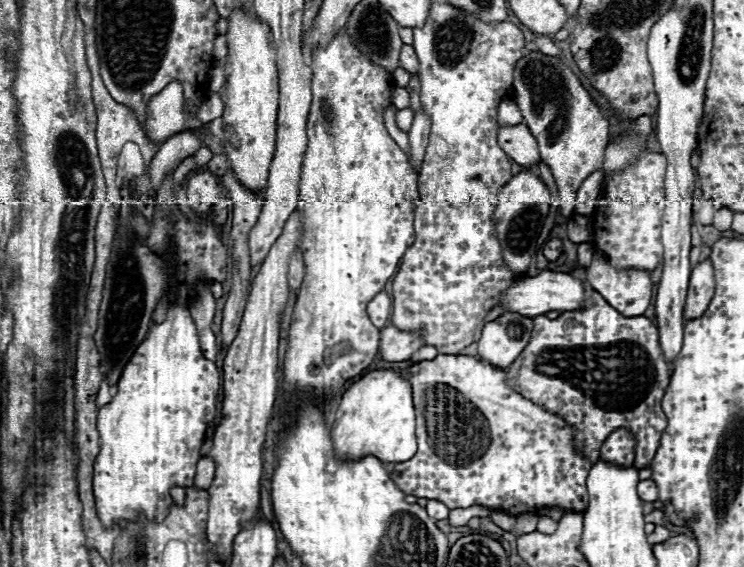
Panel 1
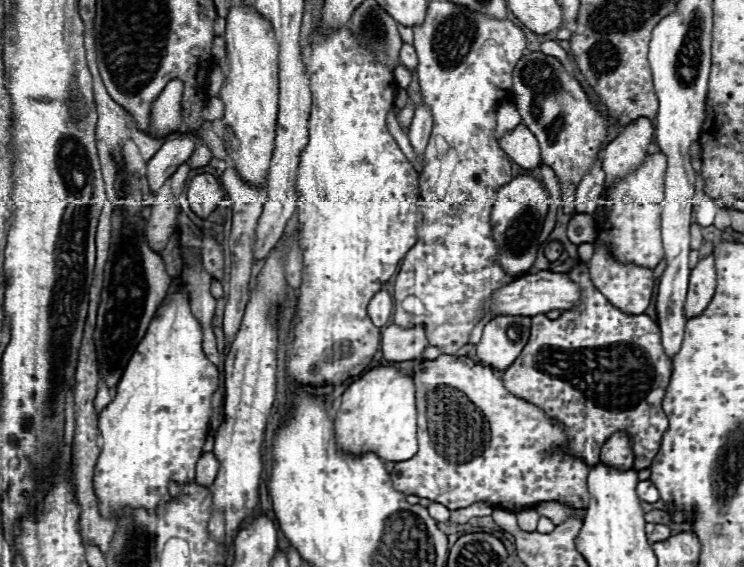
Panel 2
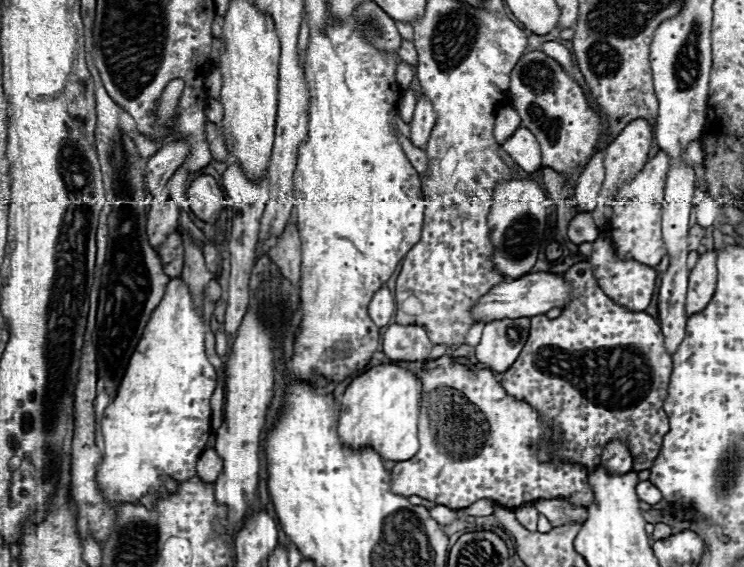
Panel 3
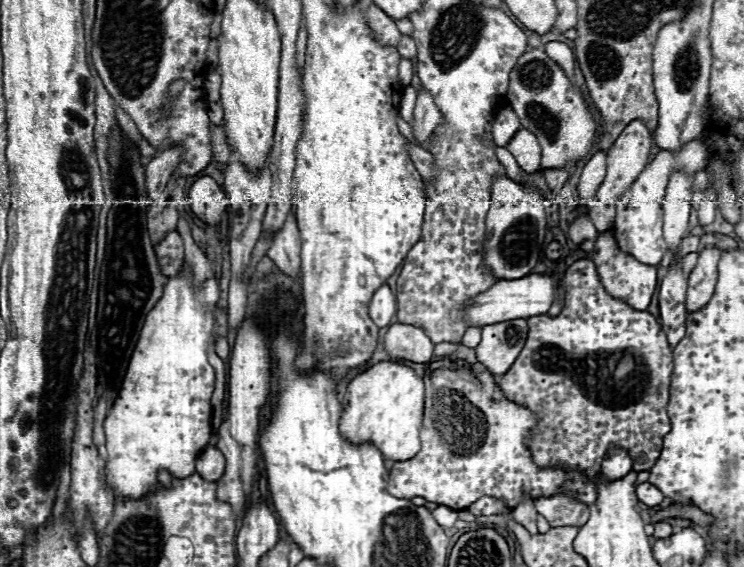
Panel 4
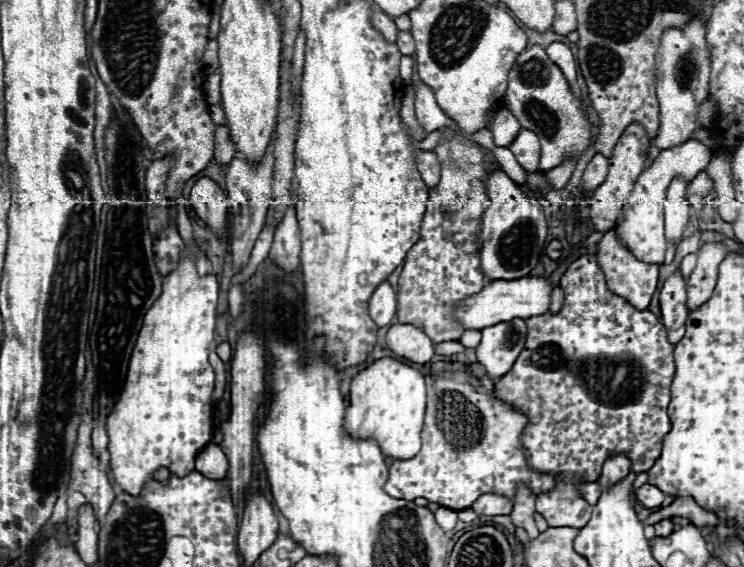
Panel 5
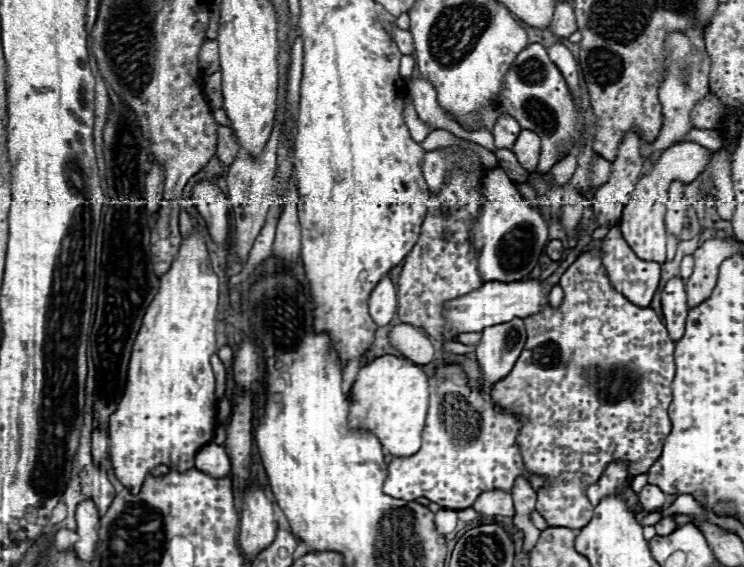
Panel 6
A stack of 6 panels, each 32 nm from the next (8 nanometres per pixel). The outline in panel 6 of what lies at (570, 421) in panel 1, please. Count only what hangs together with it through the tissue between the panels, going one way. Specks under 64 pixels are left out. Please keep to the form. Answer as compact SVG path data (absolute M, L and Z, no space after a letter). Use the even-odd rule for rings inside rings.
M594 248L594 250L588 250L584 252L560 278L560 286L564 290L564 300L558 308L552 308L550 304L546 304L538 314L530 314L524 318L524 324L526 324L526 332L528 332L528 342L516 362L516 366L512 368L512 372L496 382L490 390L490 398L492 402L502 408L504 412L508 414L514 414L522 420L522 428L520 428L520 434L518 434L518 446L520 446L520 452L522 452L522 460L524 460L524 466L528 472L534 472L536 476L542 476L548 480L548 486L540 488L538 490L538 502L536 502L536 510L544 516L544 520L550 524L550 526L560 526L560 528L584 528L592 514L594 514L594 506L590 504L588 496L586 496L586 490L588 486L596 484L600 480L600 476L604 474L606 466L610 462L616 462L616 460L624 460L630 468L632 468L632 476L636 474L646 474L650 470L650 466L660 458L662 454L662 446L664 446L664 440L666 436L670 434L672 430L672 424L670 424L670 418L668 418L668 404L672 402L672 390L670 390L670 384L672 384L672 378L674 378L674 342L672 338L668 336L668 330L666 326L660 322L658 314L652 310L652 308L640 308L636 304L632 304L630 300L626 300L612 284L610 284L610 278L606 274L606 268L602 264L602 250L600 248Z

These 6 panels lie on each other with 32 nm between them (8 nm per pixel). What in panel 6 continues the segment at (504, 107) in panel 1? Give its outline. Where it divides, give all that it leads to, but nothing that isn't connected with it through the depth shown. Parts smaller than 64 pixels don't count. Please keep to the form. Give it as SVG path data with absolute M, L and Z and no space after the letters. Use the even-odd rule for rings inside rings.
M502 114L502 116L496 120L496 126L494 126L494 130L492 130L496 150L500 150L500 148L508 148L508 150L510 150L510 148L514 146L514 142L516 142L516 138L518 138L520 132L522 132L520 124L518 124L514 118L510 118L508 114Z

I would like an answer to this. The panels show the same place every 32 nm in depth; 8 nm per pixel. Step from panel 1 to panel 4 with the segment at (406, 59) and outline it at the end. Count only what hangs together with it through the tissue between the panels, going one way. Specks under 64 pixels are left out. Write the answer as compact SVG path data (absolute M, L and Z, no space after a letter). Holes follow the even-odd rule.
M402 34L400 42L398 42L398 52L400 52L402 58L414 60L414 58L416 58L416 44L414 44L414 40L412 40L410 36L404 36L404 34Z

